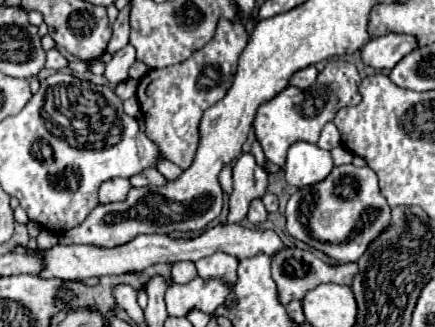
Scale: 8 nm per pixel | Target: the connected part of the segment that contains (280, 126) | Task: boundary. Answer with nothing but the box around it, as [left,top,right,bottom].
[252,60,360,168]

